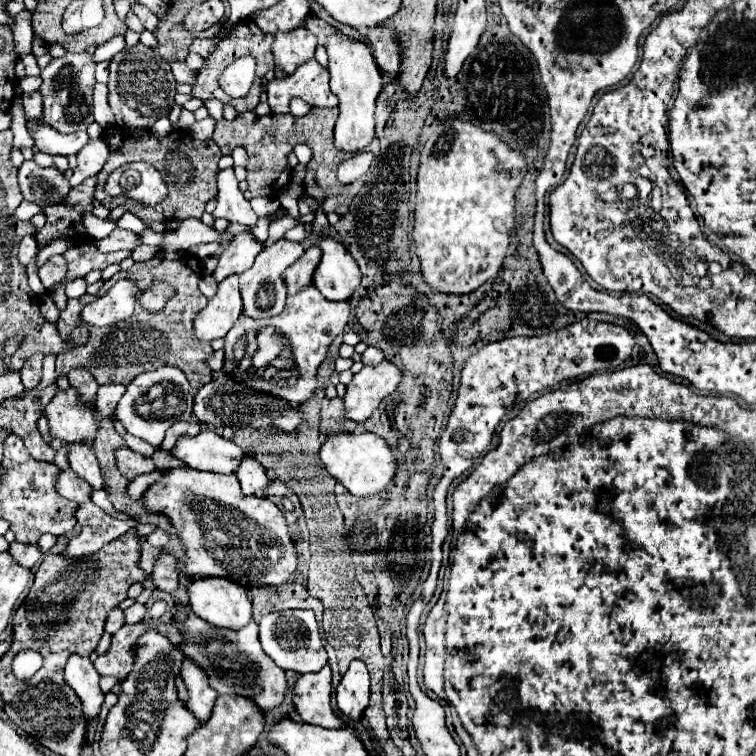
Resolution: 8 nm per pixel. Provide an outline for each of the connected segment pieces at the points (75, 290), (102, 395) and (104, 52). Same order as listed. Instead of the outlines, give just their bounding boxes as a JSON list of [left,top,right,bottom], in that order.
[[66,279,86,297],[96,385,126,417],[94,36,124,63]]

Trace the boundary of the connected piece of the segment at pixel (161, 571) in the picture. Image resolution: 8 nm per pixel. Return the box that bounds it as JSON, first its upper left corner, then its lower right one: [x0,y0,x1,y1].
[150,553,182,593]

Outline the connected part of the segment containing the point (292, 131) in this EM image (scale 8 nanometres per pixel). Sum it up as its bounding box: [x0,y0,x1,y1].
[212,107,339,197]

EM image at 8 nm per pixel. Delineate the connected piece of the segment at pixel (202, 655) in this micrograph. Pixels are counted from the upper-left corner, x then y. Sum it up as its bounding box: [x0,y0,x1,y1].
[182,613,288,711]

